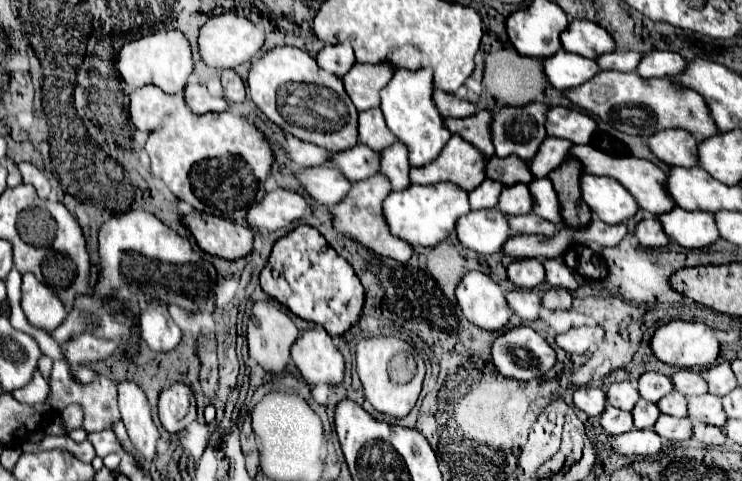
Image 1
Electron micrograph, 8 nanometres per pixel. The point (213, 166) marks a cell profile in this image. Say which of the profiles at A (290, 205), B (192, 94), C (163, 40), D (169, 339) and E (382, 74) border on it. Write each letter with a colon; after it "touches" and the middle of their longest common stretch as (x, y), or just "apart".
A: touches (254, 204)
B: touches (193, 111)
C: touches (159, 89)
D: apart
E: apart

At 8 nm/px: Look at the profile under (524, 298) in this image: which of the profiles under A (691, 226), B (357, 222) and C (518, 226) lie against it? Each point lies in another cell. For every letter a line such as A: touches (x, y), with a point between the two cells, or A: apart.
A: apart
B: apart
C: apart

